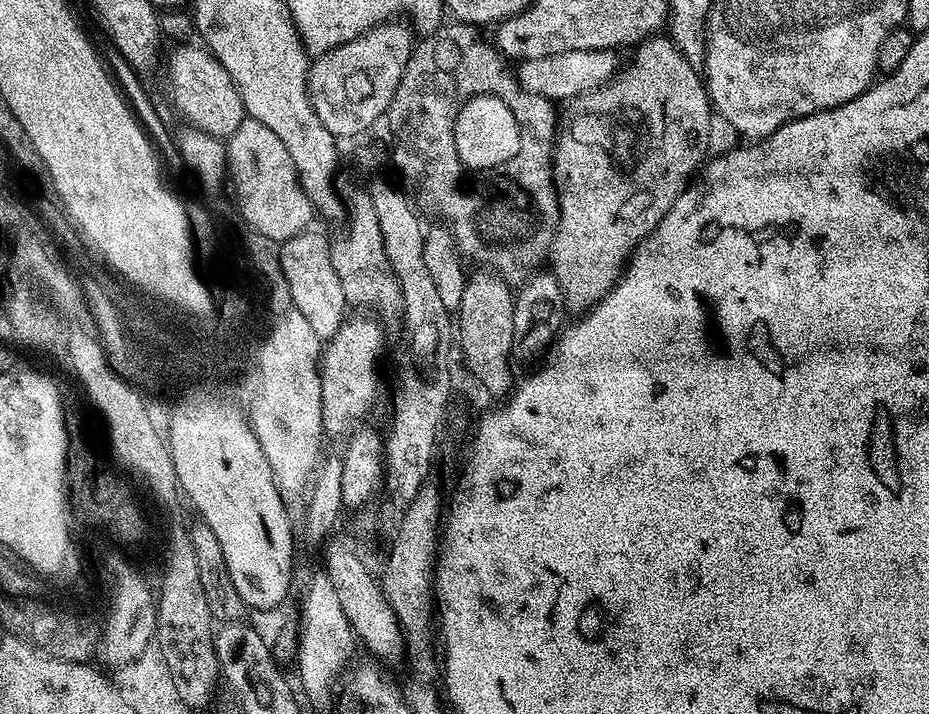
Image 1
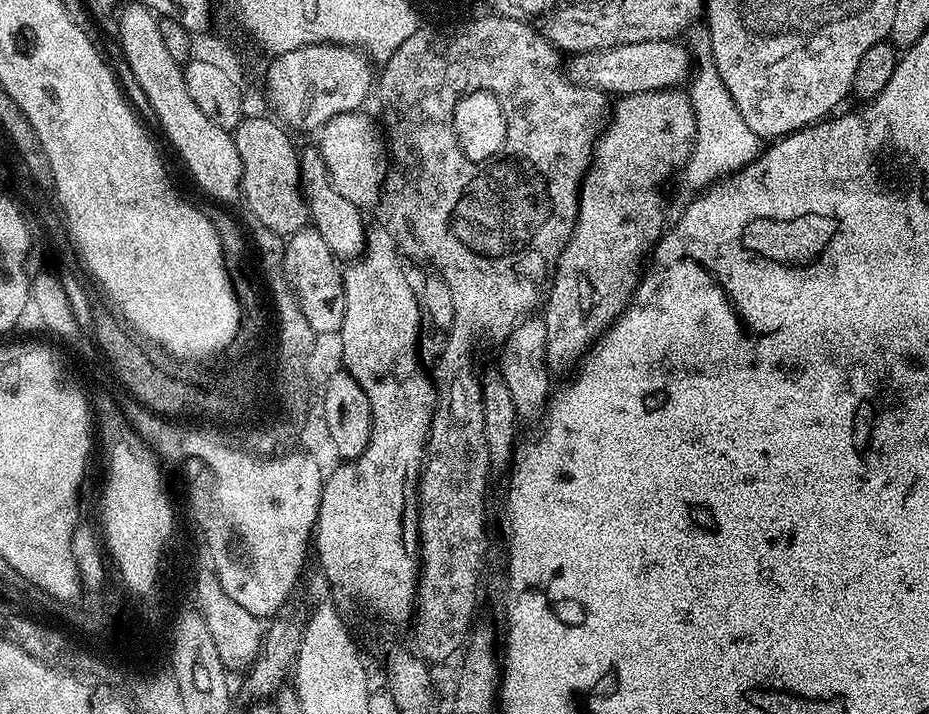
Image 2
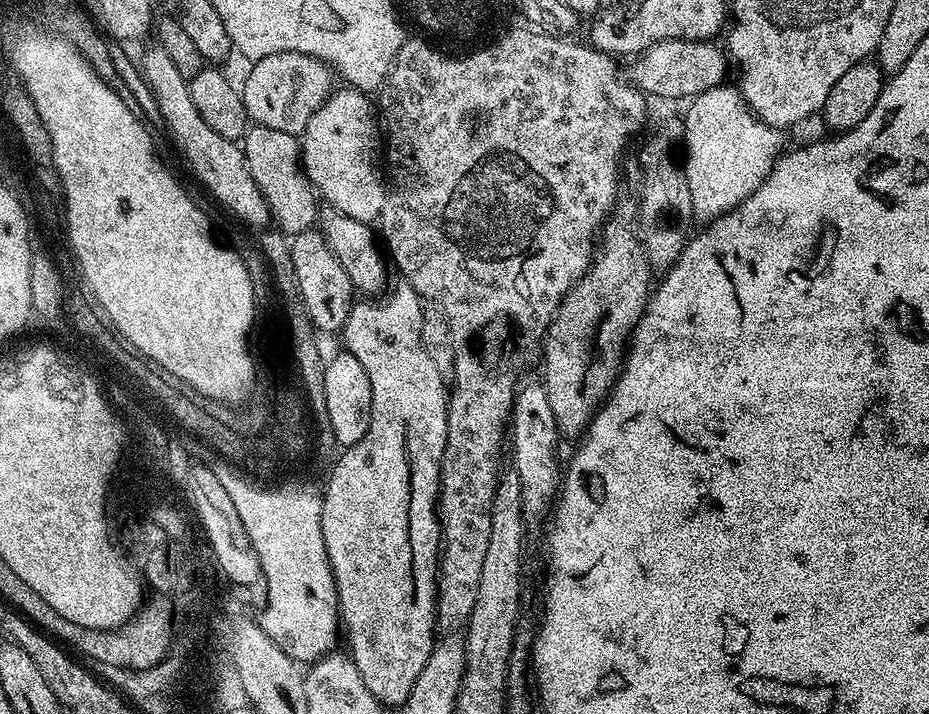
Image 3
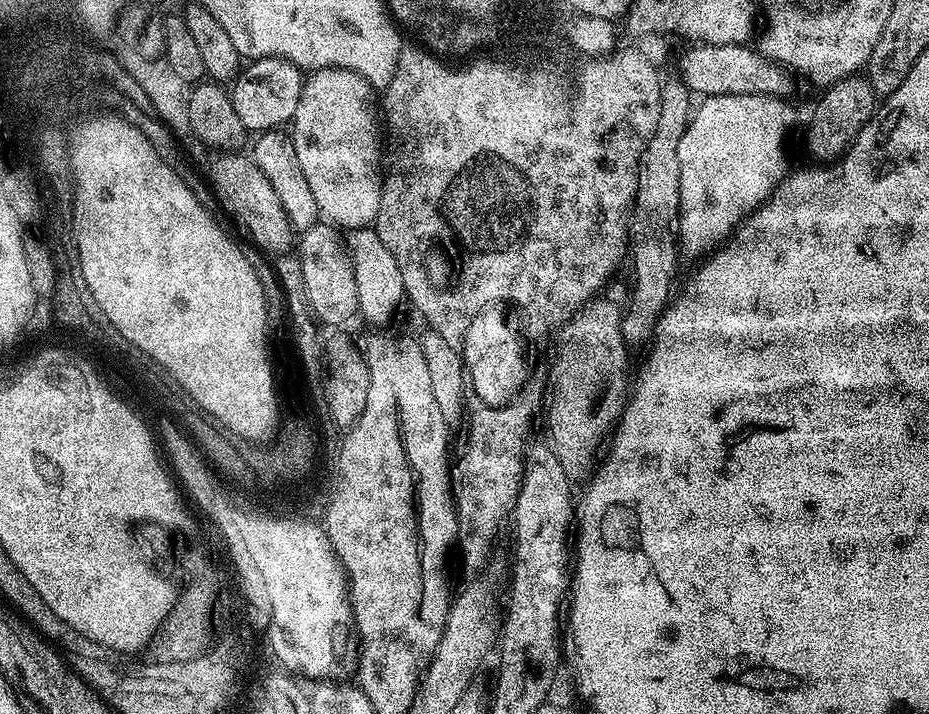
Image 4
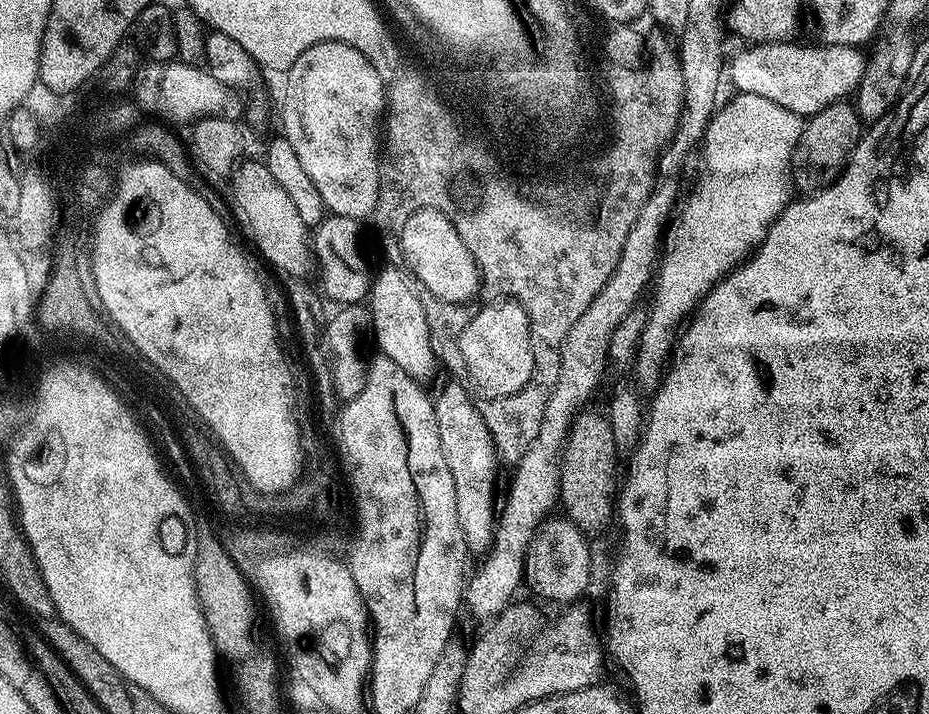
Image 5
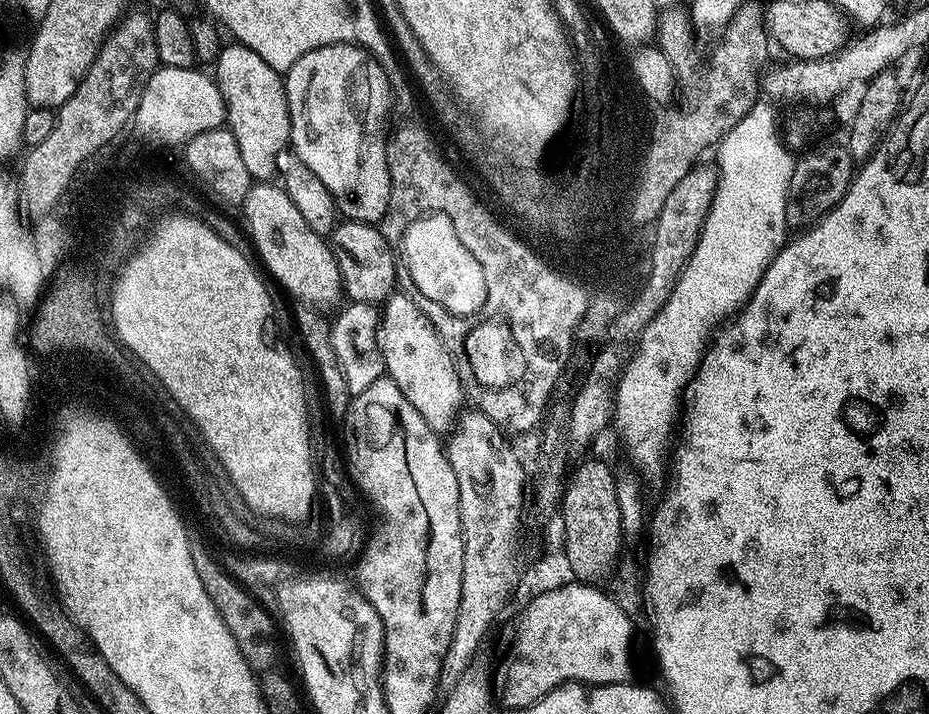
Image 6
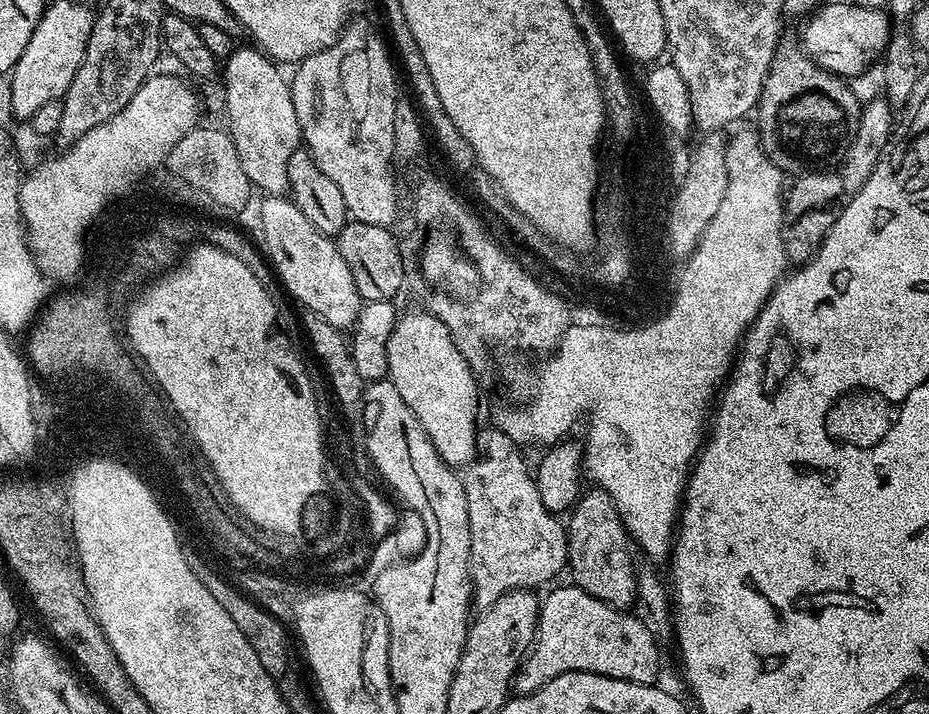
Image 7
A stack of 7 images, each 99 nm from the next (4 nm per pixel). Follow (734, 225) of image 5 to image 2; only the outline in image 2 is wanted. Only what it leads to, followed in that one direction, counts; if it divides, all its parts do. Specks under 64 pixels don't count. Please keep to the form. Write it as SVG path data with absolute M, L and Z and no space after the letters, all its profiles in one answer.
M707 67L700 73L695 73L696 81L694 76L691 81L692 88L690 87L692 109L696 119L696 140L692 144L686 173L688 172L688 180L696 190L703 190L740 171L762 152L761 137L756 136L750 126L746 126L746 118L742 118L738 106L734 106L734 98L730 98L730 90L726 90L715 67Z

